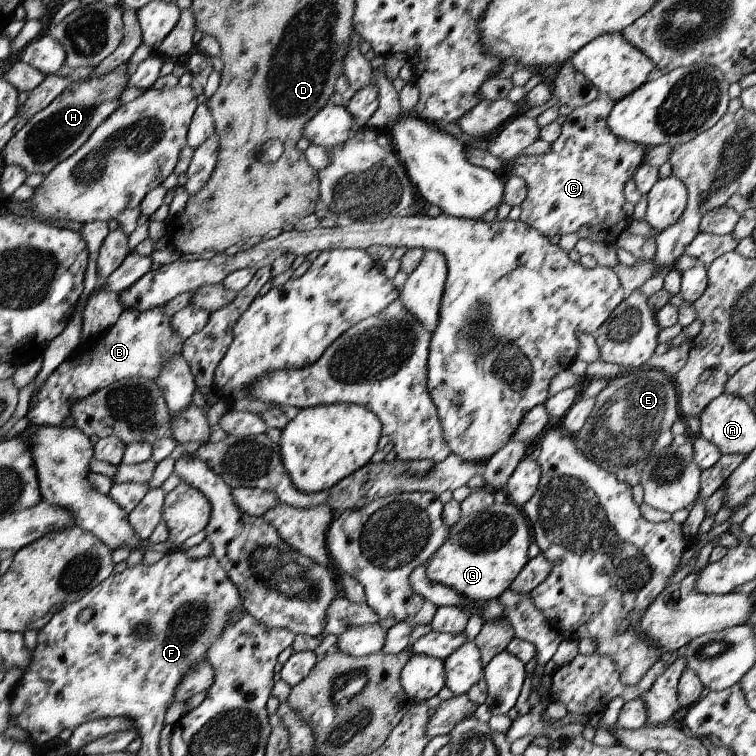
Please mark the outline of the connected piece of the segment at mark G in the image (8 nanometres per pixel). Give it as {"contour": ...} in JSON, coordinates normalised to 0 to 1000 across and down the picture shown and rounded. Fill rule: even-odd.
{"contour":[[[672,661],[663,667],[653,665],[635,677],[610,683],[594,698],[587,720],[563,742],[562,758],[566,767],[602,780],[616,792],[638,796],[660,791],[700,742],[696,730],[704,717],[702,698],[690,675]]]}

